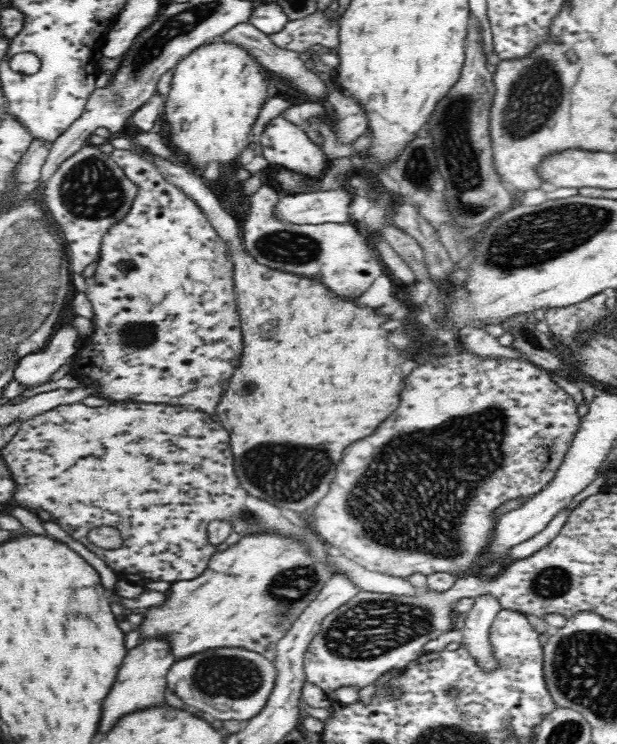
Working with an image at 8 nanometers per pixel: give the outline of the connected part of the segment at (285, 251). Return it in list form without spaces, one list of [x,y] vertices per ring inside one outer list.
[[[263,184],[250,198],[248,218],[244,222],[242,233],[238,235],[243,239],[245,250],[258,260],[259,264],[318,278],[331,289],[331,292],[336,292],[339,296],[358,296],[366,292],[378,276],[382,276],[384,268],[378,256],[370,249],[368,239],[358,231],[356,222],[284,222],[282,217],[276,217],[274,213],[280,196],[281,194],[272,187]]]

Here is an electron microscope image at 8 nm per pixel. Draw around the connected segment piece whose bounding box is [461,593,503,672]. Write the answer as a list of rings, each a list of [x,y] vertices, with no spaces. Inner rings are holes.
[[[482,593],[474,598],[472,608],[467,612],[463,630],[463,646],[466,646],[471,658],[474,658],[479,670],[492,672],[497,670],[497,659],[489,641],[489,628],[502,605],[492,593]]]

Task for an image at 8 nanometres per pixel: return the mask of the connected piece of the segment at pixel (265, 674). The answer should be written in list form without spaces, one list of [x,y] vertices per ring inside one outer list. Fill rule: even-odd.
[[[218,647],[176,659],[168,671],[166,682],[178,696],[184,696],[182,700],[188,706],[194,706],[206,714],[212,712],[212,718],[248,720],[267,703],[276,674],[276,665],[256,651],[244,647]]]

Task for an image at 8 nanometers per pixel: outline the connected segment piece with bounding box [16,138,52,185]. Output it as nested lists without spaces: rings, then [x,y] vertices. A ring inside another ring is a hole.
[[[32,139],[31,145],[26,154],[22,157],[18,170],[16,170],[16,179],[20,182],[28,182],[34,185],[40,176],[42,176],[42,166],[50,154],[51,142],[46,139]]]

